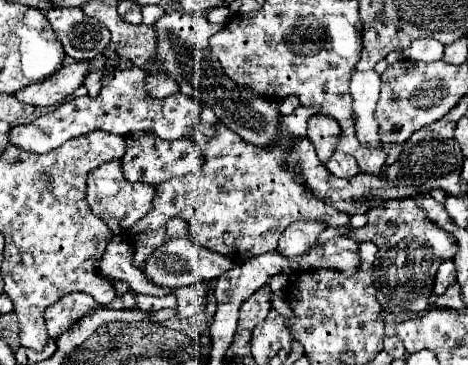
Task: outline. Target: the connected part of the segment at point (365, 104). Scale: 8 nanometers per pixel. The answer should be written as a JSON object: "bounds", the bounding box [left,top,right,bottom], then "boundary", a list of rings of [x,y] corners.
{"bounds":[350,70,382,148],"boundary":[[[374,70],[354,72],[350,82],[350,94],[358,142],[364,148],[380,148],[382,140],[378,136],[378,120],[374,116],[380,96],[380,76]]]}

